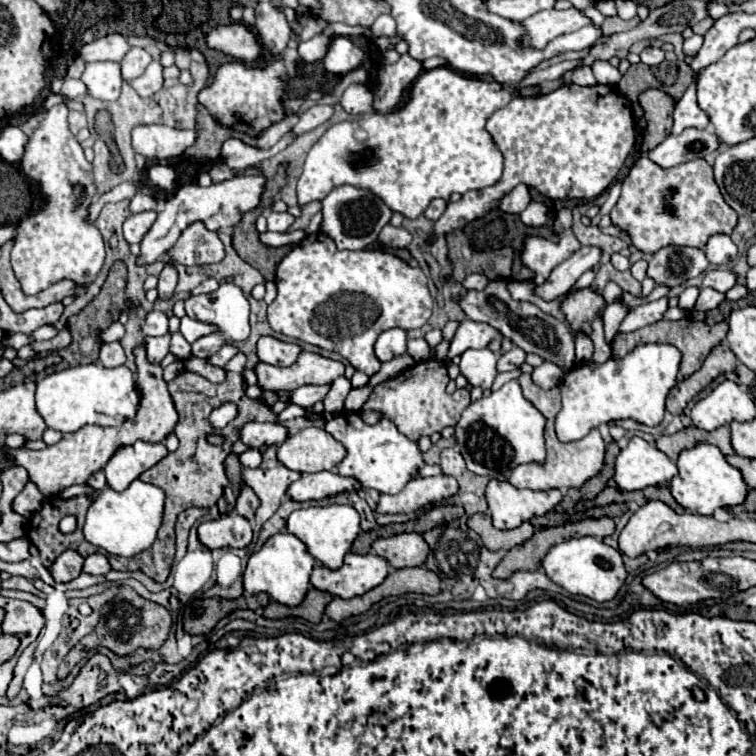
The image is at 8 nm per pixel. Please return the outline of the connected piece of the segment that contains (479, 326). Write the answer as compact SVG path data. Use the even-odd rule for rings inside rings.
M465 319L465 321L461 323L461 327L457 329L453 341L451 341L449 359L453 359L455 355L461 355L465 349L483 349L483 347L487 347L489 341L491 341L497 333L499 333L499 331L493 329L491 325Z

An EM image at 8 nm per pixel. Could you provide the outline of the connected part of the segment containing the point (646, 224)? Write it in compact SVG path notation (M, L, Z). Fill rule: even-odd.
M643 155L621 183L621 197L611 211L611 221L631 237L639 251L655 253L667 245L703 249L713 233L733 231L737 213L723 201L713 179L713 169L705 159L663 169Z

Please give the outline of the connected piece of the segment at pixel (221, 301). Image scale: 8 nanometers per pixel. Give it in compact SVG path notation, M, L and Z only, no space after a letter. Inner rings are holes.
M225 283L225 285L219 285L217 291L213 293L207 293L207 295L191 295L187 301L185 301L185 311L187 311L187 317L191 319L197 319L197 321L203 321L203 323L211 323L211 325L217 325L217 333L211 333L207 337L201 337L193 343L193 355L195 357L209 357L213 355L217 349L221 349L223 345L231 345L231 343L237 343L237 341L245 341L249 337L249 301L243 293L243 289L239 285L233 285L233 283Z

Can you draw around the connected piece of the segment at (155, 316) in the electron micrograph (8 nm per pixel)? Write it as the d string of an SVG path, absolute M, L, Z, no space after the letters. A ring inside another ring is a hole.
M151 311L145 319L145 325L143 325L143 333L145 336L161 336L169 333L168 317L165 317L165 313L161 311Z

